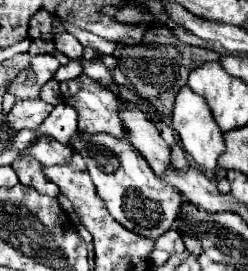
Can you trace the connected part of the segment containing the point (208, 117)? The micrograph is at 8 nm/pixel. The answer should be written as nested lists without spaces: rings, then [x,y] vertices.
[[[184,86],[178,96],[176,96],[176,106],[174,106],[174,114],[172,114],[172,124],[174,124],[174,130],[178,132],[180,136],[180,142],[182,142],[182,148],[186,150],[186,154],[204,170],[214,170],[216,168],[216,160],[218,156],[224,152],[224,138],[222,138],[222,132],[218,128],[218,124],[214,122],[212,118],[212,112],[210,108],[206,106],[204,98],[194,94],[188,86]]]

